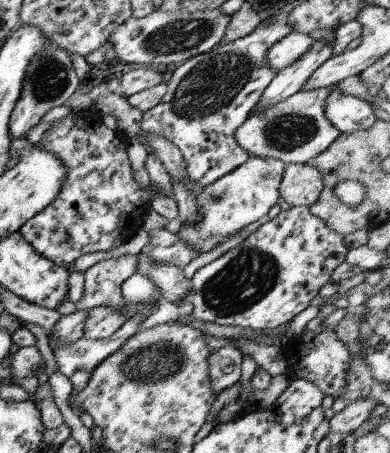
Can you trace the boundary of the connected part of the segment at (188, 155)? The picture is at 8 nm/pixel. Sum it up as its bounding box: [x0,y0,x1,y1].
[140,17,291,187]

